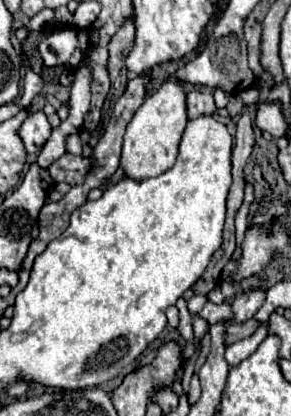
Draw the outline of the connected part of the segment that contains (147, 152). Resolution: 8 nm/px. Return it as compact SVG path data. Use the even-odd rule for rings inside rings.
M167 79L153 95L149 95L127 125L121 153L121 167L127 177L157 177L173 167L177 147L187 125L187 93L179 81Z

